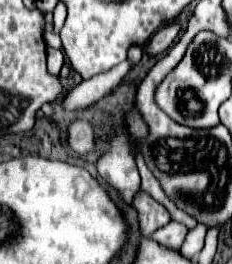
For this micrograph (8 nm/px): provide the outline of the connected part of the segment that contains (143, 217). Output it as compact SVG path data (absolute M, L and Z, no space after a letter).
M138 192L138 196L134 196L132 202L138 210L138 218L140 218L140 228L144 236L150 236L152 232L156 232L158 228L166 226L170 222L170 214L166 212L166 208L162 208L162 204L158 204L152 196L146 196L146 192Z

